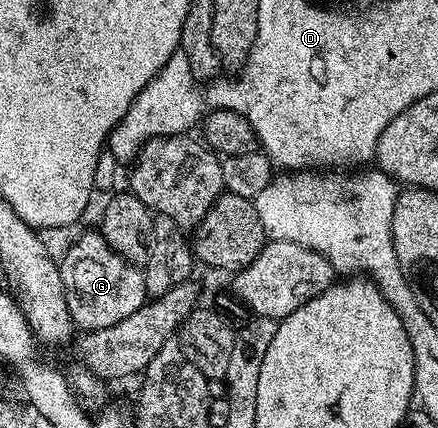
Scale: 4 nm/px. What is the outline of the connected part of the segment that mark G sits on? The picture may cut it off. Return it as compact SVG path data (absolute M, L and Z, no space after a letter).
M92 229L84 235L79 235L71 243L71 248L64 253L63 259L58 260L61 281L65 289L65 305L69 309L69 317L76 328L80 327L80 332L107 329L111 325L117 325L119 321L124 321L131 313L141 309L149 299L145 289L145 277L143 271L136 264L129 262L125 256L114 247L109 245L109 241L98 230Z

